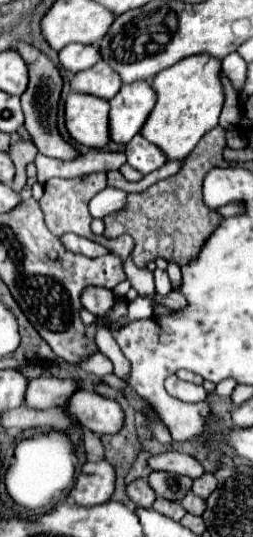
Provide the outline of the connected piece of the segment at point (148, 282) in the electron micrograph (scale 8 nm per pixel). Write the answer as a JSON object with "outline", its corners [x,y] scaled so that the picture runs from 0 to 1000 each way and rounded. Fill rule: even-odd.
{"outline":[[[514,477],[490,490],[490,505],[526,531],[526,538],[557,553],[605,553],[613,549],[613,527],[605,527],[605,508],[585,501],[557,501],[526,488],[514,488]]]}

